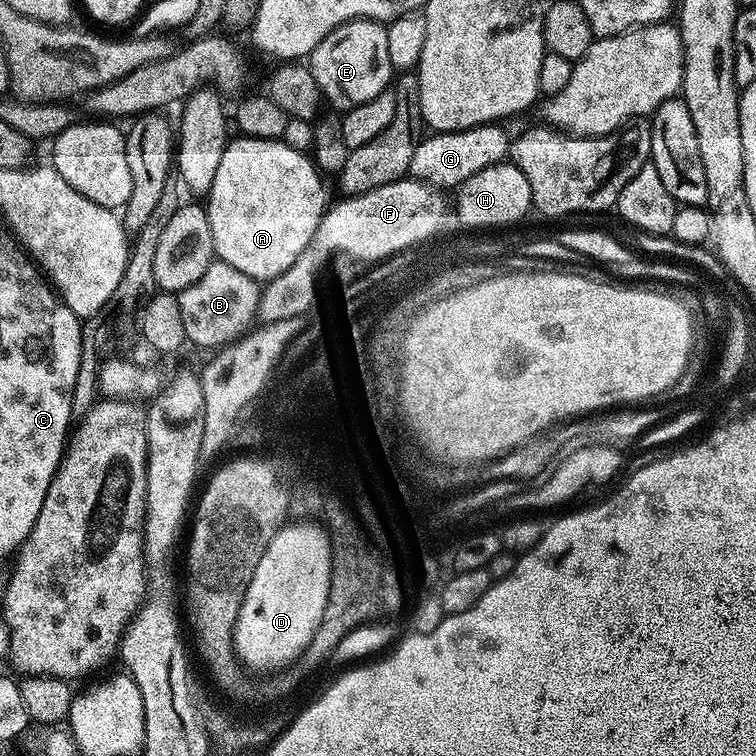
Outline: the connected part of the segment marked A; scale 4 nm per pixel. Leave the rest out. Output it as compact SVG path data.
M244 136L237 139L229 139L228 146L222 154L222 162L218 162L218 174L214 174L214 182L210 186L210 190L206 193L206 207L208 209L208 217L210 218L212 247L215 255L219 259L225 260L230 266L234 266L234 270L242 270L242 274L246 274L257 282L267 282L278 274L285 272L296 261L298 254L302 254L302 250L306 250L306 242L310 242L310 238L314 238L314 230L318 230L318 222L324 217L326 211L326 203L324 204L324 184L320 181L322 176L315 163L305 153L286 146L279 139L256 140L252 136Z

